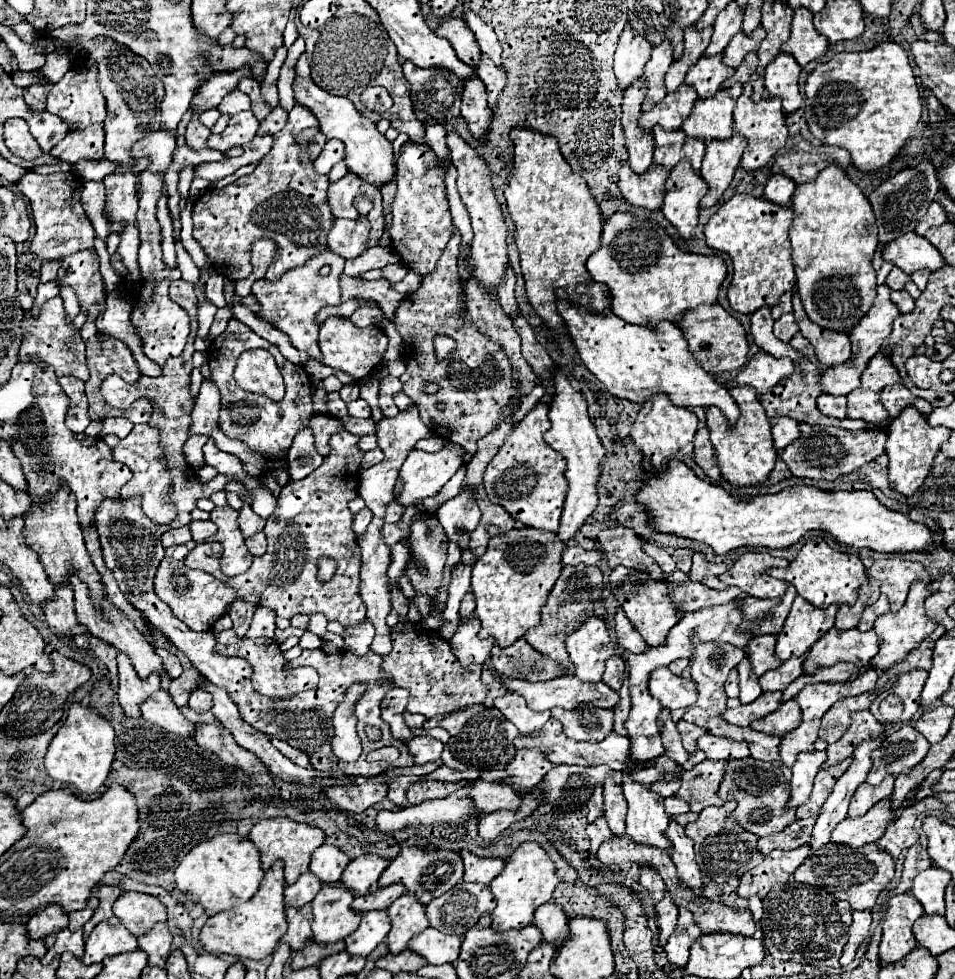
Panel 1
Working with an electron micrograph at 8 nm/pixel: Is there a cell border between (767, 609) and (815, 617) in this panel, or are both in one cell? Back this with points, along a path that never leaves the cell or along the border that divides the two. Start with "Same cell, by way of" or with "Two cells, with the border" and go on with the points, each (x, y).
Two cells, with the border (776, 635), (779, 634), (779, 632), (781, 632), (785, 620), (787, 619), (789, 612), (791, 611), (793, 600), (798, 595)

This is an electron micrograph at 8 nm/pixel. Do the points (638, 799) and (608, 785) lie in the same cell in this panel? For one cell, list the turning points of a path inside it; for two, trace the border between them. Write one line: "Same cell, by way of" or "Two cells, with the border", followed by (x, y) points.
Two cells, with the border (621, 782), (626, 801), (628, 802), (628, 812), (626, 815), (626, 833)

